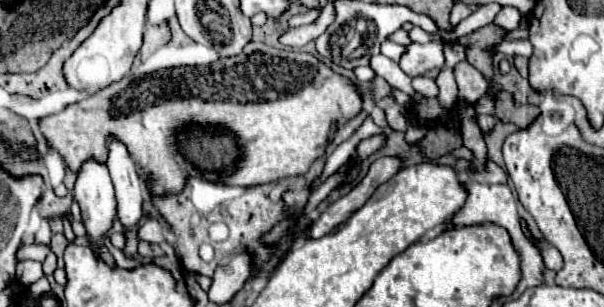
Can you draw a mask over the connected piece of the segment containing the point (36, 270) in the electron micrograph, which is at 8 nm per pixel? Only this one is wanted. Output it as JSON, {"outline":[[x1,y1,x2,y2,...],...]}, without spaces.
{"outline":[[30,260,18,262,18,268,16,268,16,280,18,282,34,284,42,276,44,276,44,272,42,272,42,264,40,262,30,262]]}

